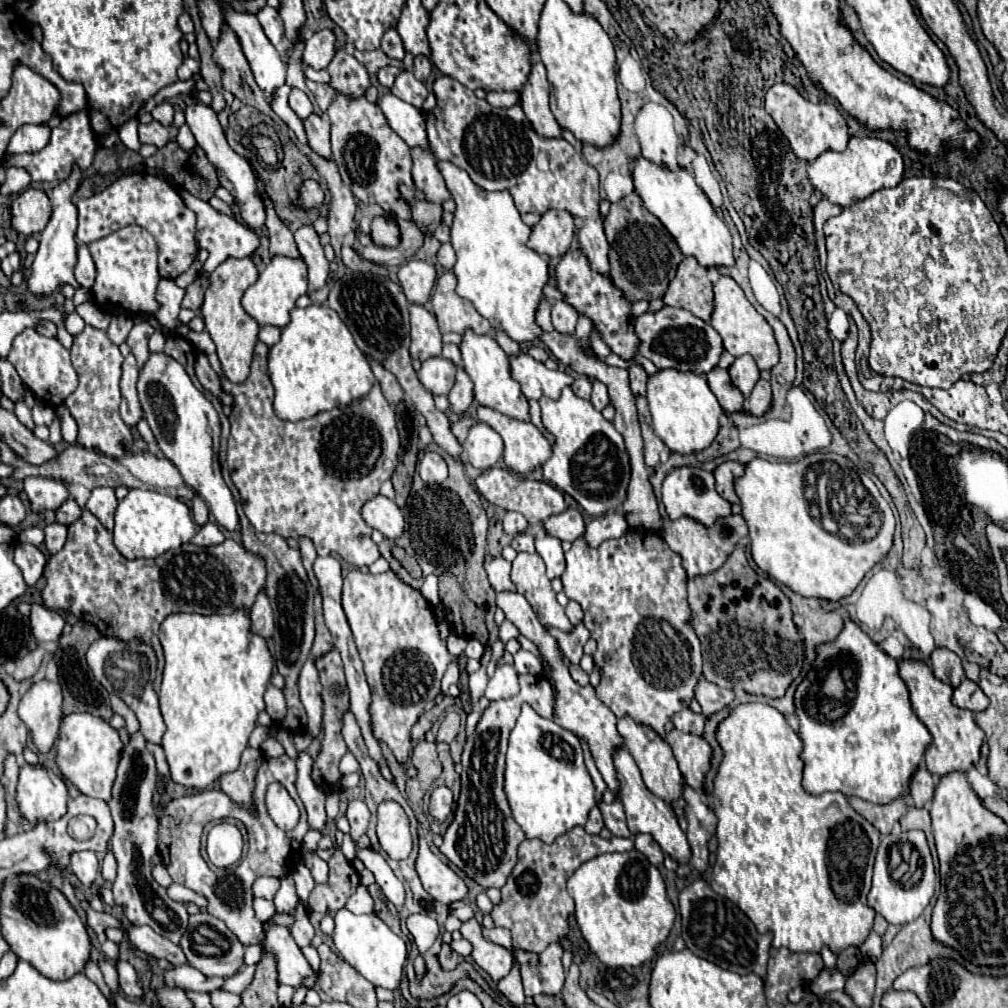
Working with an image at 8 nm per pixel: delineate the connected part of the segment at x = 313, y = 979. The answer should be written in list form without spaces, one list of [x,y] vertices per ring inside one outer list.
[[[273,925],[267,931],[265,951],[271,953],[277,961],[277,981],[291,987],[307,987],[313,989],[321,977],[321,971],[313,969],[297,943],[291,937],[287,927]]]

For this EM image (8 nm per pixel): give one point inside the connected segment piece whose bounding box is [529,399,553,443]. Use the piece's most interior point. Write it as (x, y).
(534, 410)

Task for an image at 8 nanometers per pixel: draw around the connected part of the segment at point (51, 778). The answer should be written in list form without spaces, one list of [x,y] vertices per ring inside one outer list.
[[[25,765],[19,773],[17,803],[31,823],[57,821],[67,813],[67,787],[61,777],[41,765]]]

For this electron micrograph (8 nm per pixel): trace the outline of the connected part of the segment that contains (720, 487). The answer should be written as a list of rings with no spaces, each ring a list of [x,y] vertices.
[[[725,461],[713,471],[715,481],[717,481],[717,491],[729,503],[739,503],[739,497],[735,493],[735,481],[743,477],[743,473],[745,473],[745,465],[735,463],[735,461]]]

